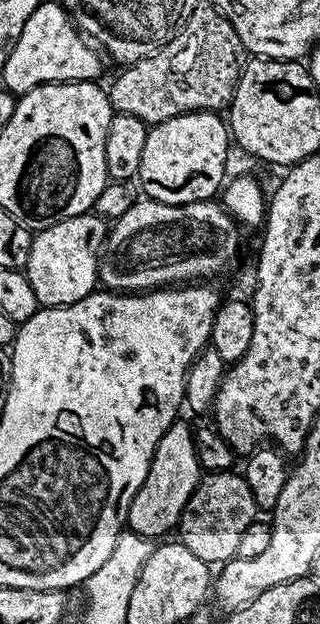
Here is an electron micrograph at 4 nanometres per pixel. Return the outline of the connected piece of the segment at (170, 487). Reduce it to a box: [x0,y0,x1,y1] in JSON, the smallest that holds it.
[126,422,202,538]

